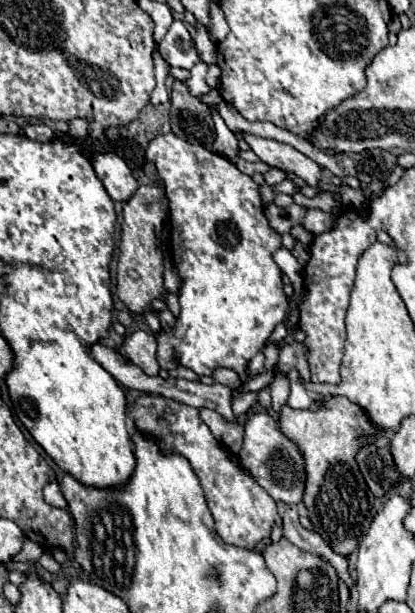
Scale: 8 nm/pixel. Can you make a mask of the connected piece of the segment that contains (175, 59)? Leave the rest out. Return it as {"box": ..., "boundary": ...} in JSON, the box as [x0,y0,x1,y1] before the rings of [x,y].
{"box":[160,21,200,69],"boundary":[[[174,21],[170,25],[166,37],[160,43],[160,55],[172,67],[182,67],[182,69],[192,69],[200,61],[194,41],[182,21]]]}

